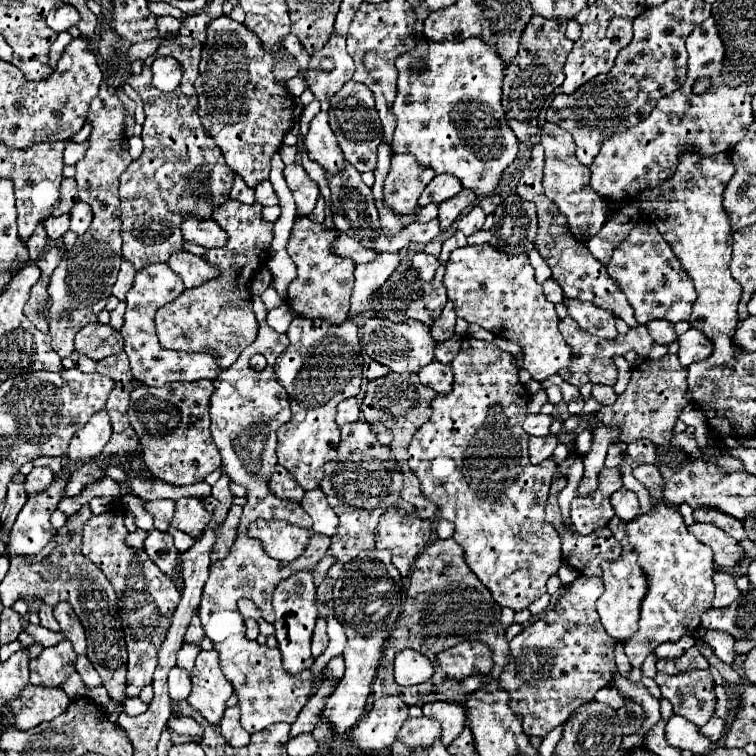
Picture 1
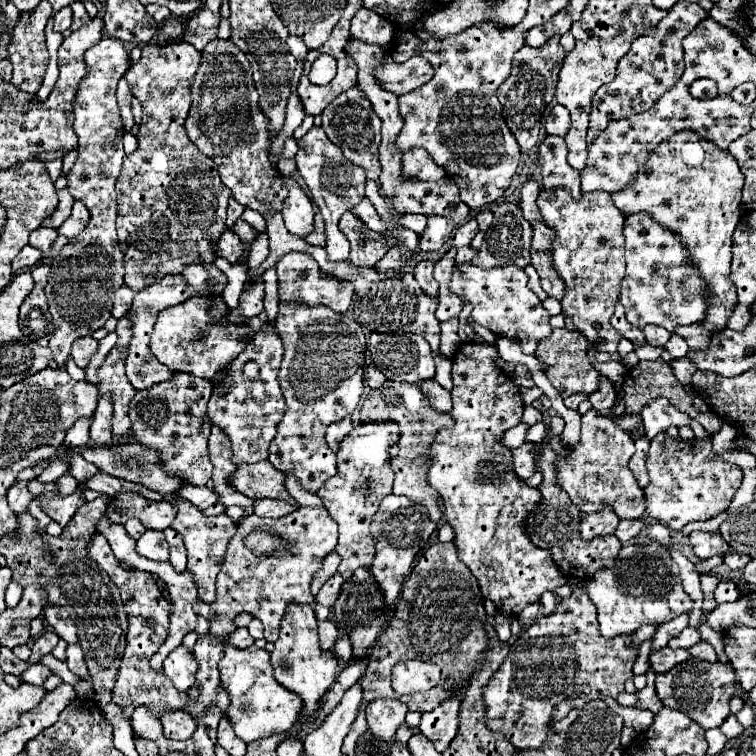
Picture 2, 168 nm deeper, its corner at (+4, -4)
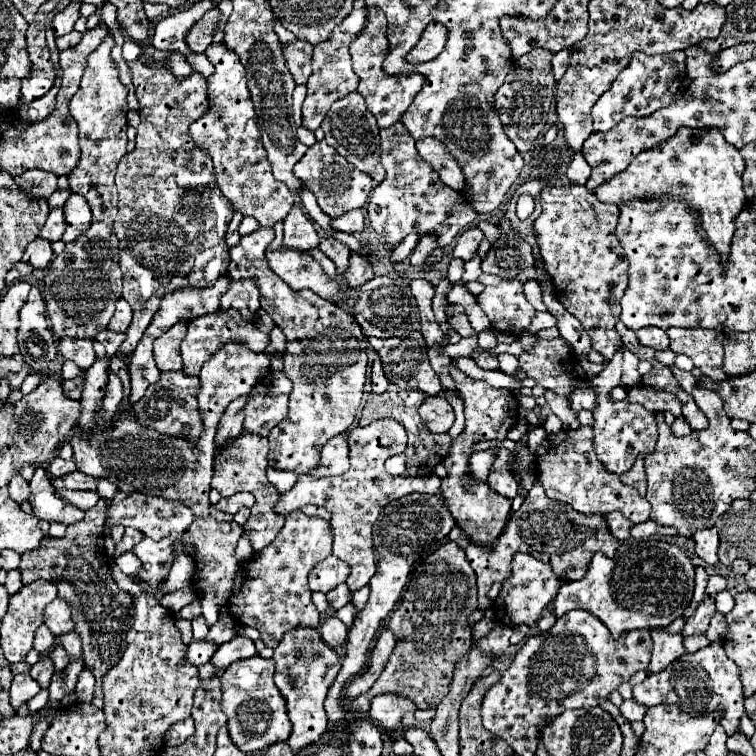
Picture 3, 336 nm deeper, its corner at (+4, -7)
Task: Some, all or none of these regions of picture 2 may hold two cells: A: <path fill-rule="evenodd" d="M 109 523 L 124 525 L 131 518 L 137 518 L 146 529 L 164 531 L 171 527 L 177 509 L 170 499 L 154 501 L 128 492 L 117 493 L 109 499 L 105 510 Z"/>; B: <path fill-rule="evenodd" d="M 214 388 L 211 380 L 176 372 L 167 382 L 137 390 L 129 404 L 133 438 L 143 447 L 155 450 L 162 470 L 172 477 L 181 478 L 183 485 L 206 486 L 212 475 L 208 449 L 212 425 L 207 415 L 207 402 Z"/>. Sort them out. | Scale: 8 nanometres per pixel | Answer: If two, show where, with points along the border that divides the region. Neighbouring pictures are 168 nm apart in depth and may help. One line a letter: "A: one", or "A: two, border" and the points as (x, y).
A: one
B: one

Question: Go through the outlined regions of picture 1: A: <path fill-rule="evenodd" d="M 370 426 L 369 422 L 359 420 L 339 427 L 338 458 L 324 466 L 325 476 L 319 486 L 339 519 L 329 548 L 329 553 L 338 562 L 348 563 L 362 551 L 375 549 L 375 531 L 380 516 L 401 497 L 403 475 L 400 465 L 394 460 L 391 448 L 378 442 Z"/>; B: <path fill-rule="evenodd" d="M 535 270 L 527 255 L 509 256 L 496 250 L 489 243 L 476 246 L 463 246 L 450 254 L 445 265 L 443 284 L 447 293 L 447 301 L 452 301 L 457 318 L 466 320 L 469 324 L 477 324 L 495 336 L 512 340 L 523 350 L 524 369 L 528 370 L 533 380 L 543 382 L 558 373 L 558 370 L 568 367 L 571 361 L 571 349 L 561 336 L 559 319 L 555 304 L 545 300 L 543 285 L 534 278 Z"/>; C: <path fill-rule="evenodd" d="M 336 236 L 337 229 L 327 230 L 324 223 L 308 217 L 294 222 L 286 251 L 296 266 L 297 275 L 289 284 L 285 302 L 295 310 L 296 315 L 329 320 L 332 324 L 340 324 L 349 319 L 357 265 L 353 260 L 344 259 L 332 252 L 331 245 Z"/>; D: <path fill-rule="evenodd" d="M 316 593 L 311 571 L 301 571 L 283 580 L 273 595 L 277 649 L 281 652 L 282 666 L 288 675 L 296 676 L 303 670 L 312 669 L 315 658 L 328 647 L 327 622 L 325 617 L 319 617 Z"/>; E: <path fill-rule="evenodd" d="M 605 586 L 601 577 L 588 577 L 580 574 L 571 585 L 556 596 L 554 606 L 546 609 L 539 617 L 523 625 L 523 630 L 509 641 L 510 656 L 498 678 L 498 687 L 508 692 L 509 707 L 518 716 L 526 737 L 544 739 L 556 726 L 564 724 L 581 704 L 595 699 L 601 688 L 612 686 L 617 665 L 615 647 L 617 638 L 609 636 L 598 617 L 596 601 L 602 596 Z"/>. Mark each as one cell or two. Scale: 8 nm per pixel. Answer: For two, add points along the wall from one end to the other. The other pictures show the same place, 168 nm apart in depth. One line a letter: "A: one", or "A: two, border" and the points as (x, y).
A: one
B: one
C: one
D: two, border (319, 617), (315, 621), (310, 642), (310, 652), (314, 659)
E: one

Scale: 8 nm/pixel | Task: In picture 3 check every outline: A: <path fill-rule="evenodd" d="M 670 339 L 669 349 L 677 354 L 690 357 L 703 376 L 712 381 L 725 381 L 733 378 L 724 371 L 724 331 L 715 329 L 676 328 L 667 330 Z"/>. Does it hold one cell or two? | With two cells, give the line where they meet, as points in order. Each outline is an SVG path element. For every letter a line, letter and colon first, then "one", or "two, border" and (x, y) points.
A: one

